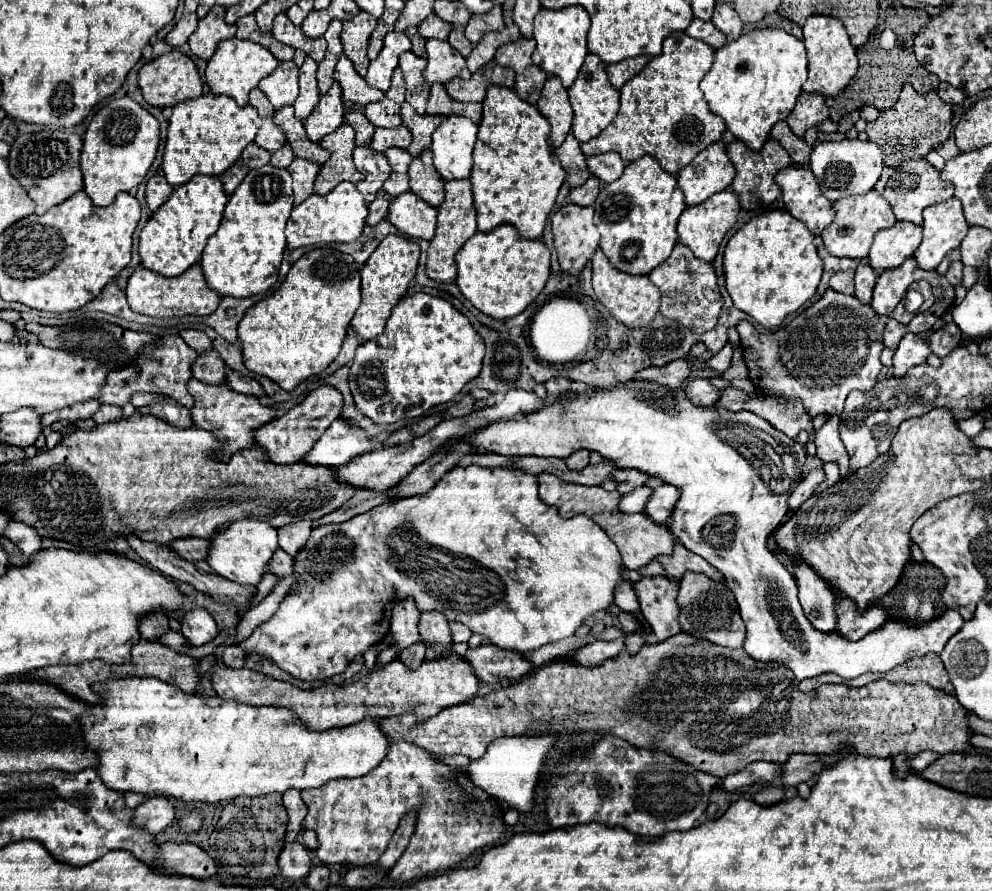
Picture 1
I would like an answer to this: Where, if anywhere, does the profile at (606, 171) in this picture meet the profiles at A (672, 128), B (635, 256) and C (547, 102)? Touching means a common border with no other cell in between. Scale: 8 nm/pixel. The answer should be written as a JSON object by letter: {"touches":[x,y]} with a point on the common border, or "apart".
{"A":{"touches":[610,151]},"B":{"touches":[617,178]},"C":"apart"}

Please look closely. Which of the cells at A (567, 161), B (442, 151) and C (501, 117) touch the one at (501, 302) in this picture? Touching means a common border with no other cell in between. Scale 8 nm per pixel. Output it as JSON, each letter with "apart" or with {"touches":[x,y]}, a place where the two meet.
{"A":"apart","B":"apart","C":{"touches":[511,225]}}

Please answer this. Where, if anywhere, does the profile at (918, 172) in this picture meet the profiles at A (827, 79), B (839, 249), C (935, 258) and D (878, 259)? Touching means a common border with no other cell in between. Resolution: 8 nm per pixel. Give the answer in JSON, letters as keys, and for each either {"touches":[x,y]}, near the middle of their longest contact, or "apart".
{"A":"apart","B":{"touches":[890,206]},"C":{"touches":[932,205]},"D":{"touches":[909,221]}}

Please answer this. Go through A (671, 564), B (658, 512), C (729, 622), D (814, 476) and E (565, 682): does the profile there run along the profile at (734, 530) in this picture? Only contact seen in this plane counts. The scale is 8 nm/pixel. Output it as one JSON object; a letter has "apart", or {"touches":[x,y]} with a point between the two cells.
{"A":{"touches":[704,559]},"B":{"touches":[677,502]},"C":{"touches":[738,610]},"D":{"touches":[793,491]},"E":{"touches":[770,661]}}

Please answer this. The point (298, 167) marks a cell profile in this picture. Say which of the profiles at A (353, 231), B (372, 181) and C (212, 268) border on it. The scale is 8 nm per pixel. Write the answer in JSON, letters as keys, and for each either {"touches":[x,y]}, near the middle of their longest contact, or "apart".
{"A":{"touches":[303,200]},"B":"apart","C":{"touches":[291,185]}}

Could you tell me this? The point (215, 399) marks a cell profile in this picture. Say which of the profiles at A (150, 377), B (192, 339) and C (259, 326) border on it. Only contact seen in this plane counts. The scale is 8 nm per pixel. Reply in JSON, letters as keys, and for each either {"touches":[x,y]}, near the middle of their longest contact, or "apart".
{"A":{"touches":[190,393]},"B":"apart","C":"apart"}

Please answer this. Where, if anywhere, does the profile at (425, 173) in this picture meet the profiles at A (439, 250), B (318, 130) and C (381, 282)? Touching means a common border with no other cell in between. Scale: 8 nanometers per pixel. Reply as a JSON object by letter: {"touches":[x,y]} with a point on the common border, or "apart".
{"A":{"touches":[444,195]},"B":"apart","C":"apart"}

